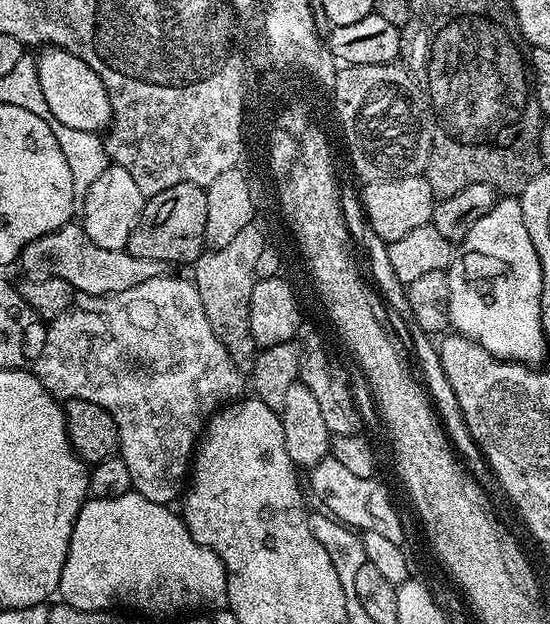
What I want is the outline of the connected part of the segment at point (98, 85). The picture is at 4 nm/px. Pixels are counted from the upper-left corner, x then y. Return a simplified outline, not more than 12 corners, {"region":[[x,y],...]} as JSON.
{"region":[[65,50],[36,58],[46,108],[66,128],[103,131],[110,98],[98,72]]}

